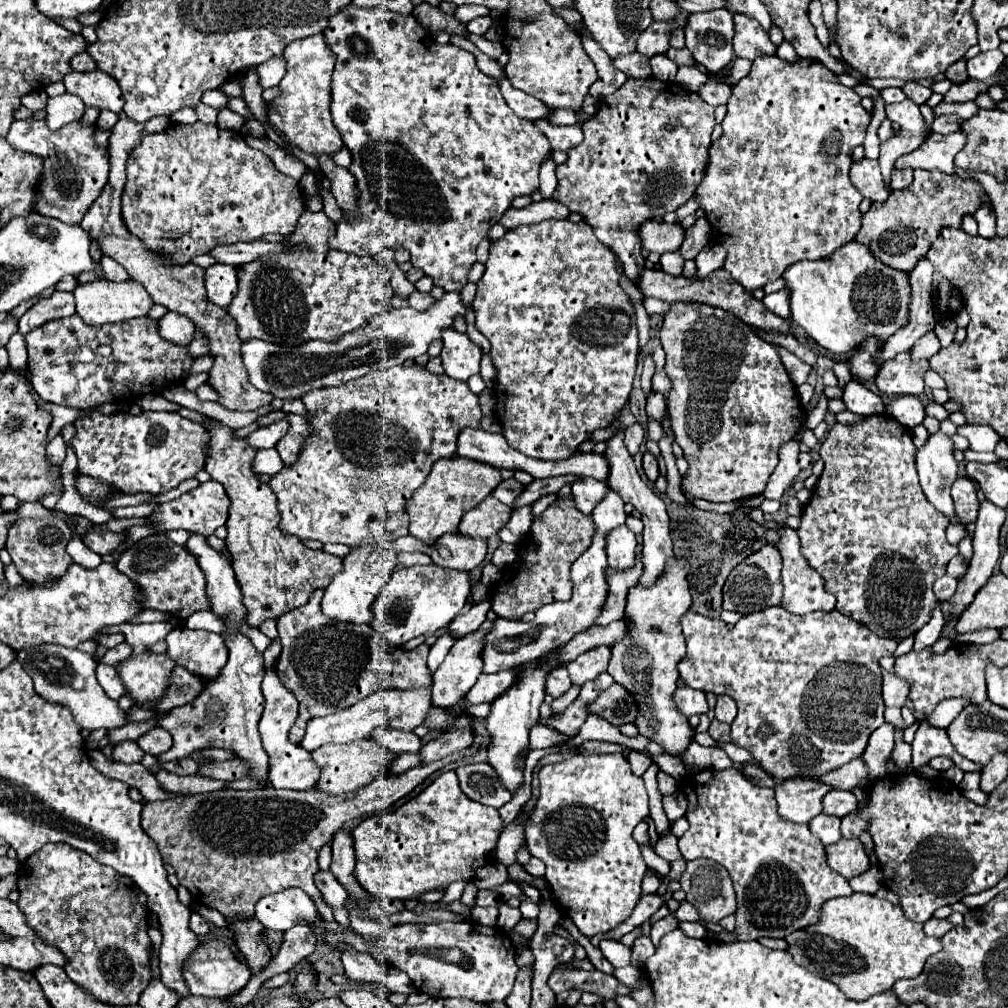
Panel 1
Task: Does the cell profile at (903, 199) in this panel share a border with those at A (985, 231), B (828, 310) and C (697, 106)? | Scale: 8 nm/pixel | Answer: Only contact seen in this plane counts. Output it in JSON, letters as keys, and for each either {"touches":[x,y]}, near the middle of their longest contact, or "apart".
{"A":{"touches":[980,206]},"B":{"touches":[880,258]},"C":"apart"}

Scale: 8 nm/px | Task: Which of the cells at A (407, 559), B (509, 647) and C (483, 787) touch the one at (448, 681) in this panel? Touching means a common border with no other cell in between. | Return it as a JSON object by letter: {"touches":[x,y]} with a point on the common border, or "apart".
{"A":"apart","B":{"touches":[482,646]},"C":"apart"}

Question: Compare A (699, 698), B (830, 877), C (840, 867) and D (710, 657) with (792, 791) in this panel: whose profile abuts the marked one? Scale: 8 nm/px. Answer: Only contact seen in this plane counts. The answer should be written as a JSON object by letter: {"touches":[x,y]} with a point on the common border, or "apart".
{"A":"apart","B":{"touches":[781,815]},"C":"apart","D":{"touches":[798,777]}}

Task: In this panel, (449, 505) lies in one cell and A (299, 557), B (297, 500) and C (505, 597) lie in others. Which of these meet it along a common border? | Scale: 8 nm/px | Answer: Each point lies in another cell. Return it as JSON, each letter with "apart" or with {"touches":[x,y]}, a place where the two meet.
{"A":"apart","B":{"touches":[419,487]},"C":"apart"}

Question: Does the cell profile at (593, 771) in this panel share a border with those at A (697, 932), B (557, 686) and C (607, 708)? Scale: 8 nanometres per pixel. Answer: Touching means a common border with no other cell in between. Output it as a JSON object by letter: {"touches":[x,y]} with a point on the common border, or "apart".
{"A":"apart","B":"apart","C":"apart"}

